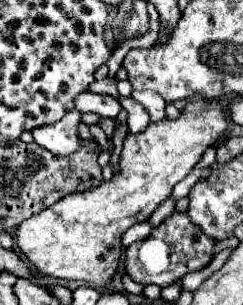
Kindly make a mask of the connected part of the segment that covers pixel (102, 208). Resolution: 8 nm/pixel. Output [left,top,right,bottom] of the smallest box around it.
[17,96,227,288]

